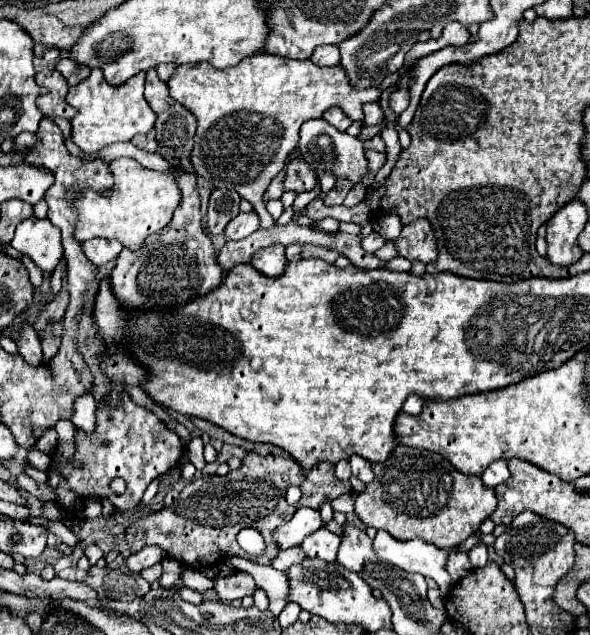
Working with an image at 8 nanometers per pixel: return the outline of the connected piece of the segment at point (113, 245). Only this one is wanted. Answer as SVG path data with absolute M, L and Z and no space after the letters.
M92 238L83 242L83 252L89 258L91 264L101 266L107 264L111 260L117 258L117 254L121 252L121 244L117 240L108 240L106 238Z

